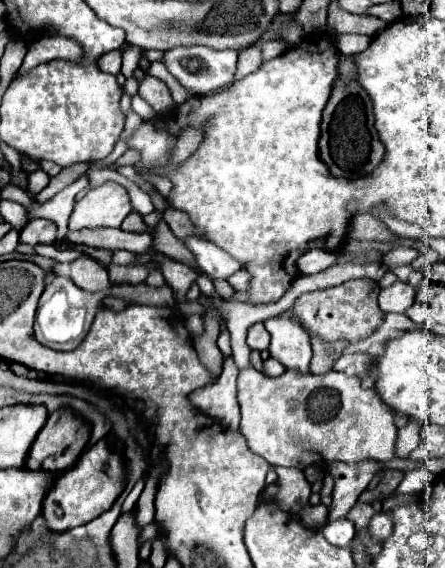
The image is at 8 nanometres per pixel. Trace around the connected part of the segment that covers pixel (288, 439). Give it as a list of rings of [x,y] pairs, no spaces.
[[[246,368],[246,370],[240,370],[240,376],[238,376],[238,404],[240,404],[240,412],[242,412],[242,420],[240,420],[240,432],[244,434],[246,442],[248,442],[248,448],[262,456],[270,466],[286,466],[286,468],[308,468],[308,466],[314,466],[314,464],[332,464],[332,462],[362,462],[362,460],[392,460],[394,458],[394,442],[396,442],[396,426],[394,426],[394,414],[392,410],[386,408],[384,402],[380,402],[378,394],[370,388],[370,390],[364,390],[360,386],[360,378],[358,376],[346,376],[344,372],[326,372],[326,374],[306,374],[304,378],[300,378],[300,374],[296,370],[286,370],[282,376],[266,376],[254,368]]]

